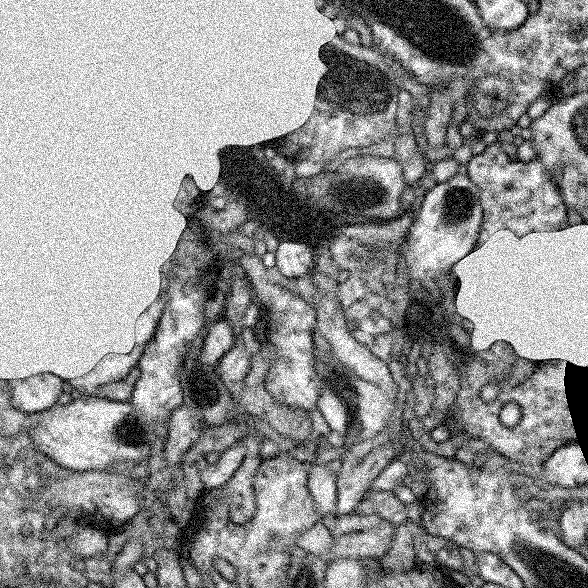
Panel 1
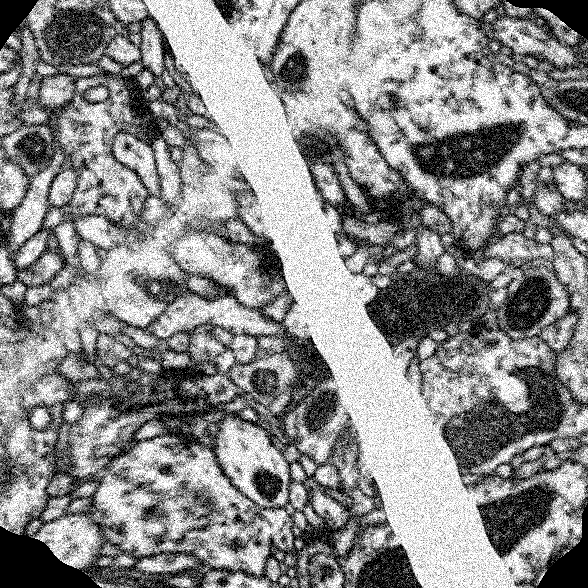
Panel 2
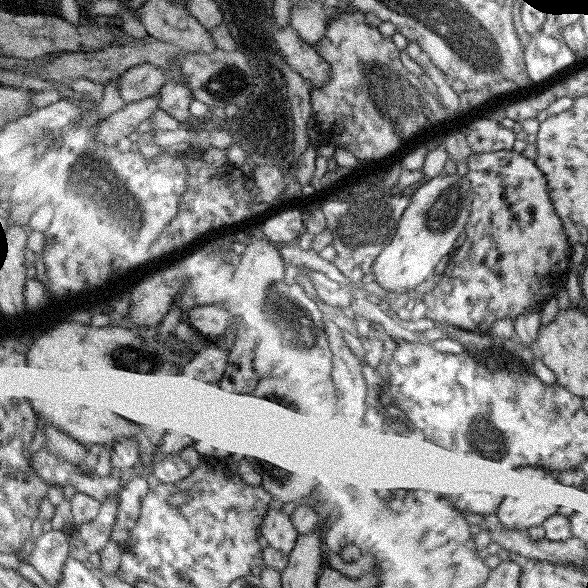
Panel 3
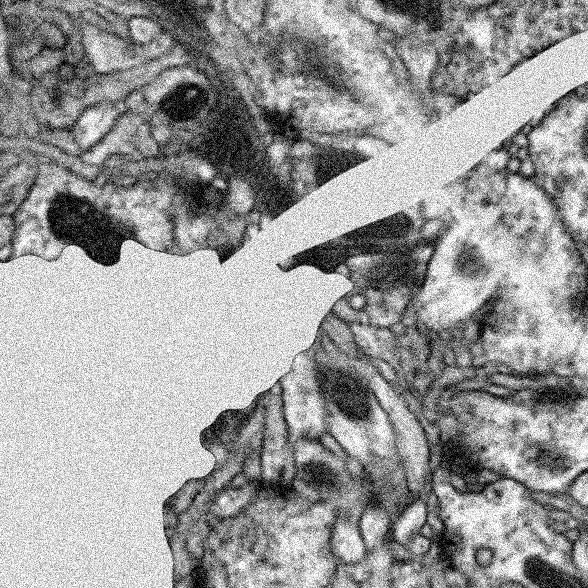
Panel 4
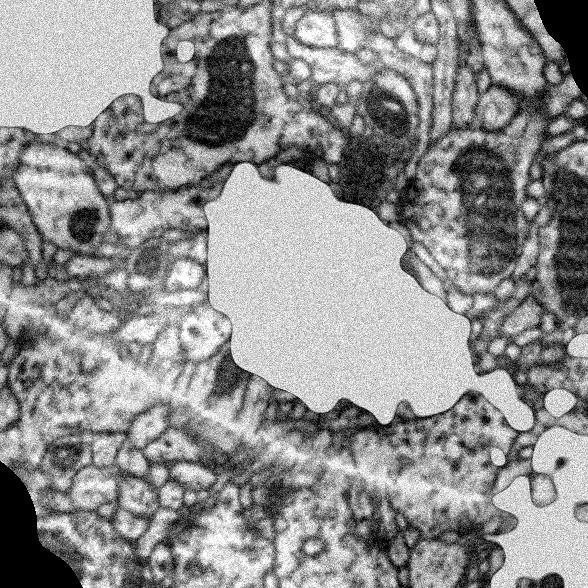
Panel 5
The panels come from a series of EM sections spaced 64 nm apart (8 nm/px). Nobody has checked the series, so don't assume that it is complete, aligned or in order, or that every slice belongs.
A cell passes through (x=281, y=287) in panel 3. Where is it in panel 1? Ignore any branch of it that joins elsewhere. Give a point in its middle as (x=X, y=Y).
(x=358, y=411)

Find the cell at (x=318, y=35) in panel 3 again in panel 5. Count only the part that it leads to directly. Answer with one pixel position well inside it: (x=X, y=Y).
(x=496, y=107)

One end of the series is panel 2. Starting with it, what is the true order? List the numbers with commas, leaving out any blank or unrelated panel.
2, 1, 5, 4, 3

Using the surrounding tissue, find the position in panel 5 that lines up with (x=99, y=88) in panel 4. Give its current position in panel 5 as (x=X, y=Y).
(x=355, y=18)

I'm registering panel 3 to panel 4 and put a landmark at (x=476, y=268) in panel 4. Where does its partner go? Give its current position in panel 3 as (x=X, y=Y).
(x=443, y=222)

